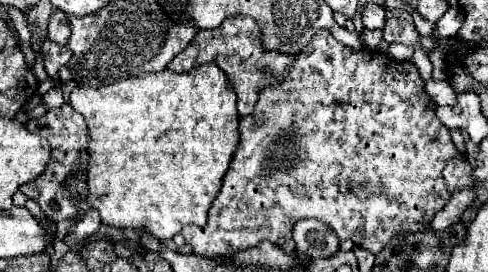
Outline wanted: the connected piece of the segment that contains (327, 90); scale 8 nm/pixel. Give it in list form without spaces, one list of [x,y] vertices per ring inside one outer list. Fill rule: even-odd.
[[[318,30],[310,40],[310,44],[306,44],[306,48],[302,48],[302,52],[298,52],[298,58],[296,58],[294,66],[290,68],[288,78],[280,86],[264,88],[260,92],[256,106],[254,106],[254,112],[240,118],[240,128],[238,128],[240,130],[240,144],[236,148],[232,164],[224,176],[222,192],[212,202],[210,214],[208,214],[208,224],[204,228],[198,228],[198,226],[182,228],[182,236],[184,236],[186,244],[190,244],[198,256],[226,256],[226,254],[232,256],[240,250],[258,246],[262,240],[270,240],[272,244],[276,244],[284,252],[294,252],[294,248],[296,248],[294,240],[292,240],[294,224],[302,218],[318,218],[318,220],[324,220],[338,234],[340,240],[352,240],[356,246],[366,248],[372,254],[380,254],[382,248],[394,236],[426,230],[426,224],[450,200],[450,192],[446,192],[446,182],[442,180],[442,170],[450,158],[458,156],[458,148],[454,146],[454,142],[450,138],[450,130],[436,118],[434,110],[436,110],[436,104],[430,100],[430,96],[426,96],[424,82],[412,62],[398,62],[398,60],[390,58],[388,54],[382,54],[382,52],[378,54],[374,50],[354,52],[352,48],[348,48],[342,42],[332,38],[328,30]]]

